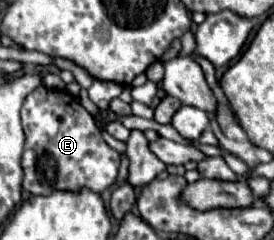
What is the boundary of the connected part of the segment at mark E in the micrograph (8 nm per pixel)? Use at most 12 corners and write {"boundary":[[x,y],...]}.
{"boundary":[[66,90],[22,104],[22,188],[102,194],[120,154]]}

